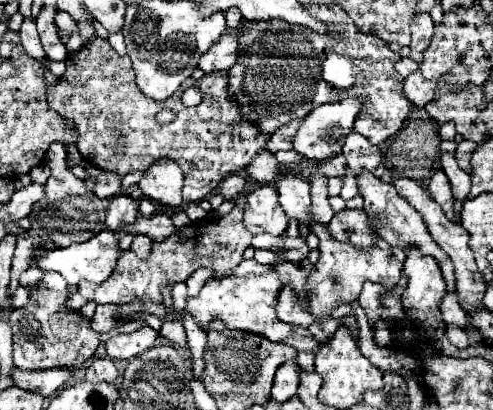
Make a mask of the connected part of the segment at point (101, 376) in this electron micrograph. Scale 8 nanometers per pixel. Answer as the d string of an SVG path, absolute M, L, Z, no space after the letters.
M94 359L86 369L86 381L90 383L98 383L98 381L112 383L116 377L118 377L118 371L112 359Z

